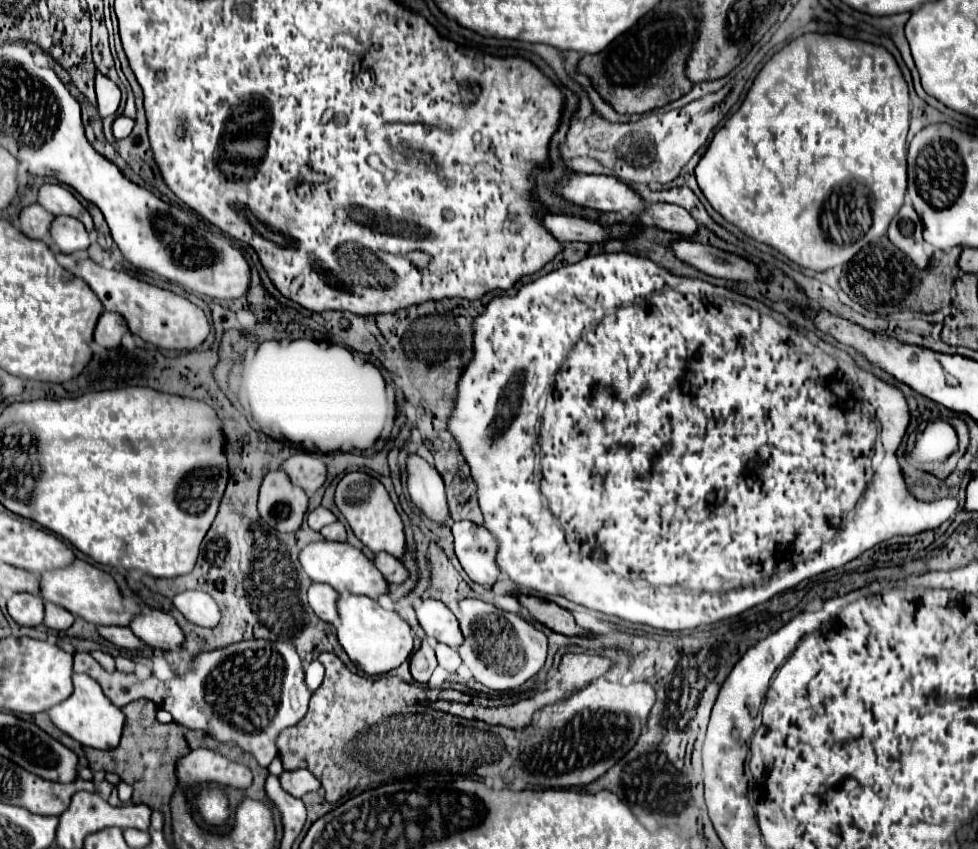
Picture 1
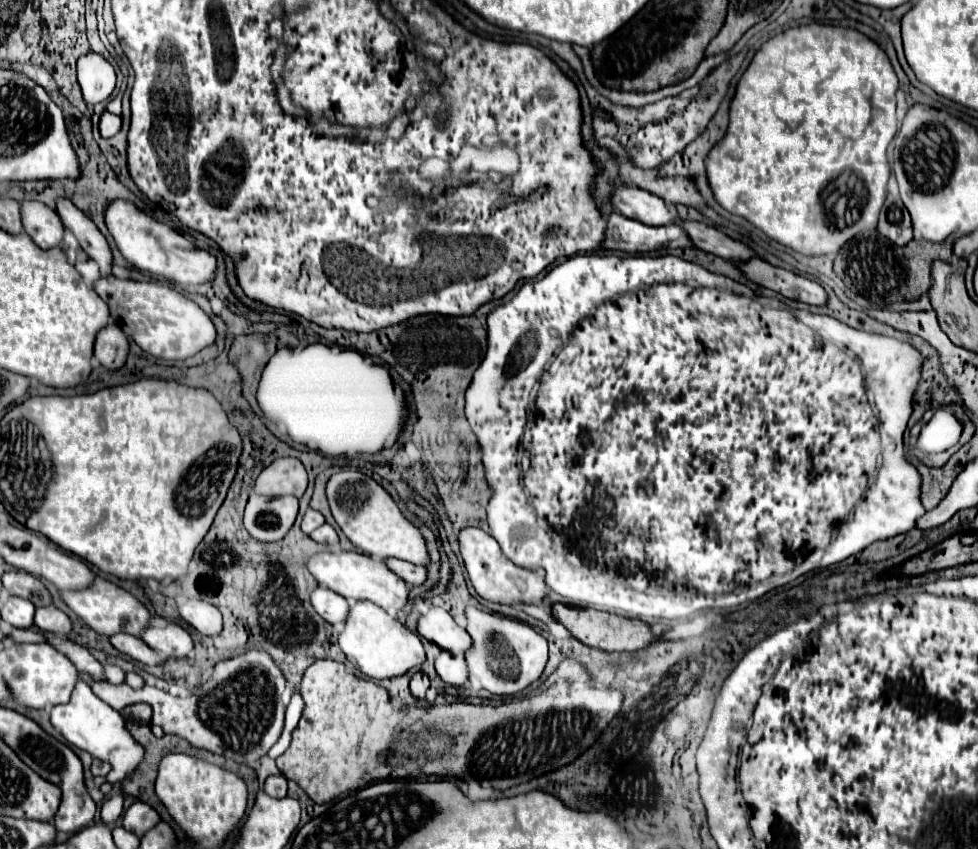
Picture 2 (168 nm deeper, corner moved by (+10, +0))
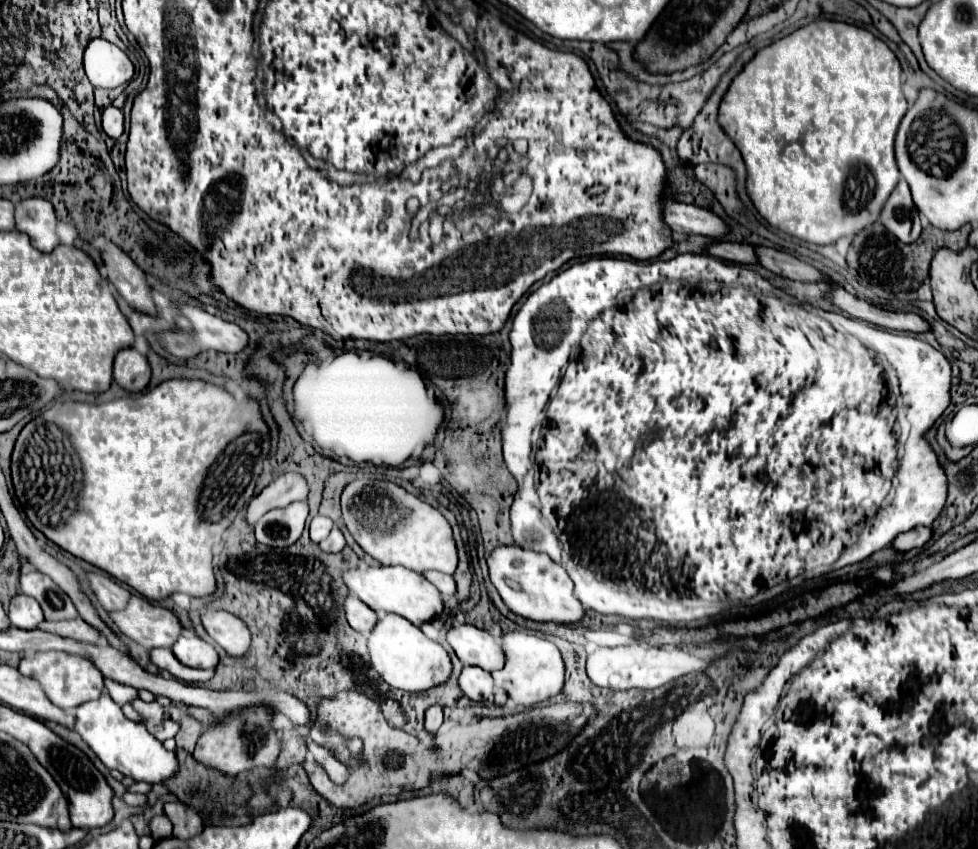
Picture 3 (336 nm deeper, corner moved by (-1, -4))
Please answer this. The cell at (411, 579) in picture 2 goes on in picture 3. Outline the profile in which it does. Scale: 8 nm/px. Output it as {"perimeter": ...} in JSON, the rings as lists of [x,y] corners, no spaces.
{"perimeter":[[[426,570],[426,572],[422,572],[422,576],[428,582],[432,582],[434,586],[438,586],[438,590],[440,590],[442,596],[448,596],[450,598],[456,592],[456,582],[448,574],[442,574],[442,572],[436,572],[436,570]]]}

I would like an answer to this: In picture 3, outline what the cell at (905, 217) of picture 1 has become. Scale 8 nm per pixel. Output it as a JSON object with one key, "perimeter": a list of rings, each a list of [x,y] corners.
{"perimeter":[[[900,180],[894,192],[890,194],[886,206],[882,208],[880,222],[904,244],[912,244],[918,240],[922,228],[906,180]]]}

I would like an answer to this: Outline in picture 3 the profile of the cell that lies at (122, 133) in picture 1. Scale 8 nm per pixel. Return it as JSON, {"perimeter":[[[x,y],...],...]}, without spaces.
{"perimeter":[[[114,106],[104,108],[104,112],[102,112],[102,128],[110,138],[114,138],[114,140],[120,138],[122,132],[124,132],[124,114],[122,114],[122,110],[118,110]]]}

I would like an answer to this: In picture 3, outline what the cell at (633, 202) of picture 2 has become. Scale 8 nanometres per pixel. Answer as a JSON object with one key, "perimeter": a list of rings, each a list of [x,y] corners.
{"perimeter":[[[668,202],[662,206],[662,218],[674,234],[682,234],[682,236],[702,234],[716,238],[726,232],[726,224],[714,212],[706,208],[698,208],[694,204]]]}

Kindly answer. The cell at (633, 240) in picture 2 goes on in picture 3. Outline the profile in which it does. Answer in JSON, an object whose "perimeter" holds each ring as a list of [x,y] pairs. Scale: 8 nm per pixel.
{"perimeter":[[[712,242],[706,246],[706,252],[720,260],[740,262],[740,264],[756,264],[754,248],[750,244],[736,244],[736,242]]]}

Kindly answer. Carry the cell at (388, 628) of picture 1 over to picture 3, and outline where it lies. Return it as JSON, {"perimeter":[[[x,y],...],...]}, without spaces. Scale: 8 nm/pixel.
{"perimeter":[[[382,614],[378,618],[368,636],[368,654],[372,668],[380,674],[384,682],[388,682],[392,688],[410,692],[424,692],[436,684],[446,682],[452,670],[448,652],[438,642],[426,638],[420,628],[398,614]]]}

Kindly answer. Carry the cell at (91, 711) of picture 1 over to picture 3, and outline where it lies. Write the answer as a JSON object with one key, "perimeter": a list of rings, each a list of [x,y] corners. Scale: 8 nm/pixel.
{"perimeter":[[[102,694],[98,700],[90,700],[76,708],[74,730],[82,740],[94,750],[106,768],[114,768],[132,780],[142,780],[148,784],[158,784],[164,778],[170,778],[176,772],[176,754],[166,750],[142,724],[128,720],[122,708],[112,702],[108,694]]]}

